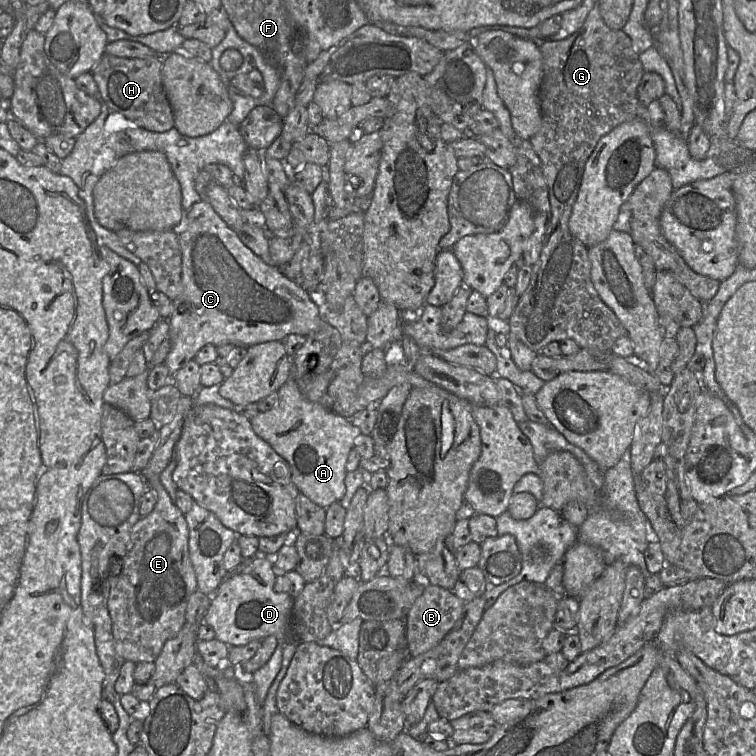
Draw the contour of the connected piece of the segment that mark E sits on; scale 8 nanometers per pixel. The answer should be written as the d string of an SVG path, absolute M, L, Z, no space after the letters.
M160 477L152 478L147 483L148 487L156 493L157 502L149 515L141 517L132 526L126 555L110 568L107 600L115 650L122 658L135 664L154 662L164 644L178 635L186 622L188 600L198 588L195 571L189 557L189 531L185 515L174 505L161 484Z

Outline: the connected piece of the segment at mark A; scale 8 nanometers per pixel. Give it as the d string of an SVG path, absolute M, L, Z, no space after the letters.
M291 361L291 375L288 378L288 380L279 388L277 403L269 411L258 412L258 414L250 420L250 423L251 423L253 431L257 434L257 436L259 436L261 439L266 441L271 446L271 448L288 463L290 470L291 470L291 480L294 483L294 485L297 487L300 493L302 493L304 496L310 499L313 503L317 504L318 506L324 509L328 508L332 503L340 502L340 500L344 497L345 492L346 492L344 481L345 481L345 477L347 474L346 462L348 459L348 455L350 451L354 448L355 440L362 433L359 428L351 424L349 419L336 414L335 412L326 408L320 403L309 401L303 395L303 393L299 390L297 384L292 378L292 361Z

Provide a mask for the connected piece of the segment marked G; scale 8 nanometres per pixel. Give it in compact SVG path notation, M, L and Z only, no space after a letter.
M598 2L577 32L562 40L544 40L539 47L543 66L539 89L542 124L529 141L540 159L549 189L550 218L541 253L532 266L530 282L508 319L509 332L535 352L550 342L566 339L574 340L580 348L612 352L615 340L627 335L627 331L595 290L590 276L588 248L571 234L569 218L580 190L585 164L599 140L618 125L635 119L640 103L637 88L645 70L629 36L623 30L611 29L605 24Z

